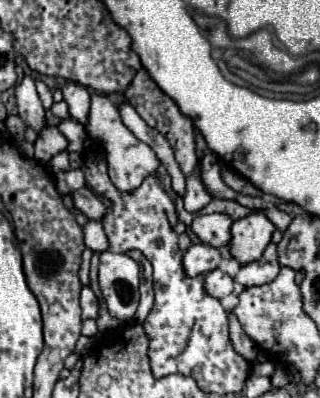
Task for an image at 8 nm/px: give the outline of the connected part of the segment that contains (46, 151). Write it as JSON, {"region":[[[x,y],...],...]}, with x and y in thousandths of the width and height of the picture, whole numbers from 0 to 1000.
{"region":[[[144,317],[119,352],[106,357],[106,397],[119,407],[150,407],[169,387],[200,377],[213,367],[213,352],[175,327],[175,317]]]}

